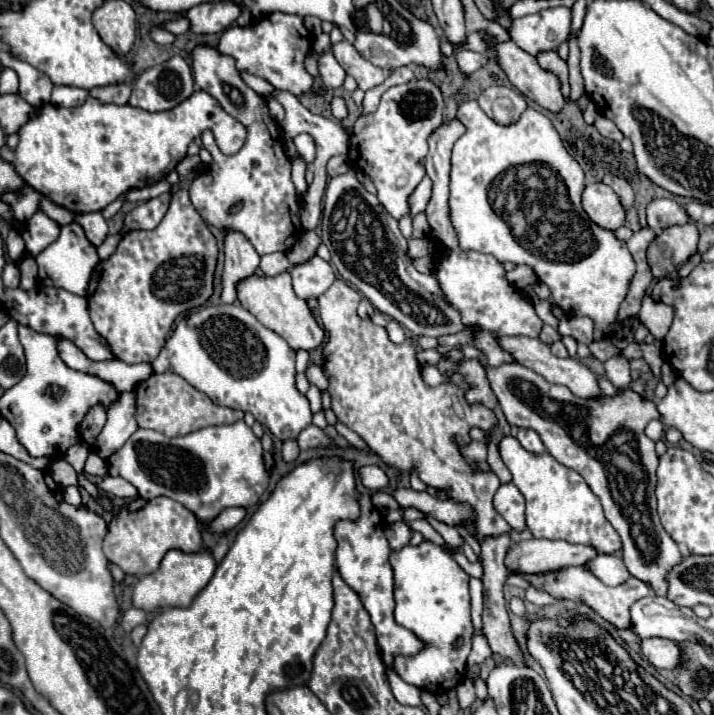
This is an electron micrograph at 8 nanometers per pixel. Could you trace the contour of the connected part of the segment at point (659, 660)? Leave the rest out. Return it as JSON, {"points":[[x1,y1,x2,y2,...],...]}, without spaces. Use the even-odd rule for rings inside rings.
{"points":[[641,639,641,653,657,669,675,669,681,661,679,647,669,639]]}

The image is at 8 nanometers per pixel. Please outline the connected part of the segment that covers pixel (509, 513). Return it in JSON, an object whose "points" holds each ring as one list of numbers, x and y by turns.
{"points":[[501,483,499,491,493,497,493,505,497,513,515,529,525,529,525,499,521,491,513,483]]}

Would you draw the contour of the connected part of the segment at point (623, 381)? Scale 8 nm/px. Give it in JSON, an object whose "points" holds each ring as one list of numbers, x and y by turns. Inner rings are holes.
{"points":[[615,355,611,359,605,361,605,373,609,377,609,381,617,387,617,389,627,389,627,385,631,383,631,375,629,375,629,361,623,355]]}

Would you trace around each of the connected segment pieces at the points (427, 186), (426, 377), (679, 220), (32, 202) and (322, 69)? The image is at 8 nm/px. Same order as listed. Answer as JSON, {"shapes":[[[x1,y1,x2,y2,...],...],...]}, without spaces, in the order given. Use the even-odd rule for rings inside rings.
{"shapes":[[[426,175,421,179,421,183,415,187,415,191,411,193,411,199,407,199,407,201,409,201,409,217,415,217,417,213,425,211,425,207,427,207,427,201,429,201,431,193,432,181]],[[427,365,421,369,421,375,423,375,423,381,431,387,437,387,439,383,443,383,443,375,439,371,433,371,433,365]],[[653,199,647,205,647,223,653,231,661,231,673,225,683,225,689,221,691,217,687,215,687,211,671,199]],[[25,185,25,189,21,193,7,193,3,195,3,201,9,203,15,211,15,219,17,225,27,223,27,219,31,219,31,215,37,211,37,203,39,203,41,195,37,191,33,191,31,187]],[[325,53,319,57,319,75,321,75,321,81,325,87,341,87,343,85,343,79,345,79,345,71,343,67,337,63,337,59,331,55,331,53]]]}

